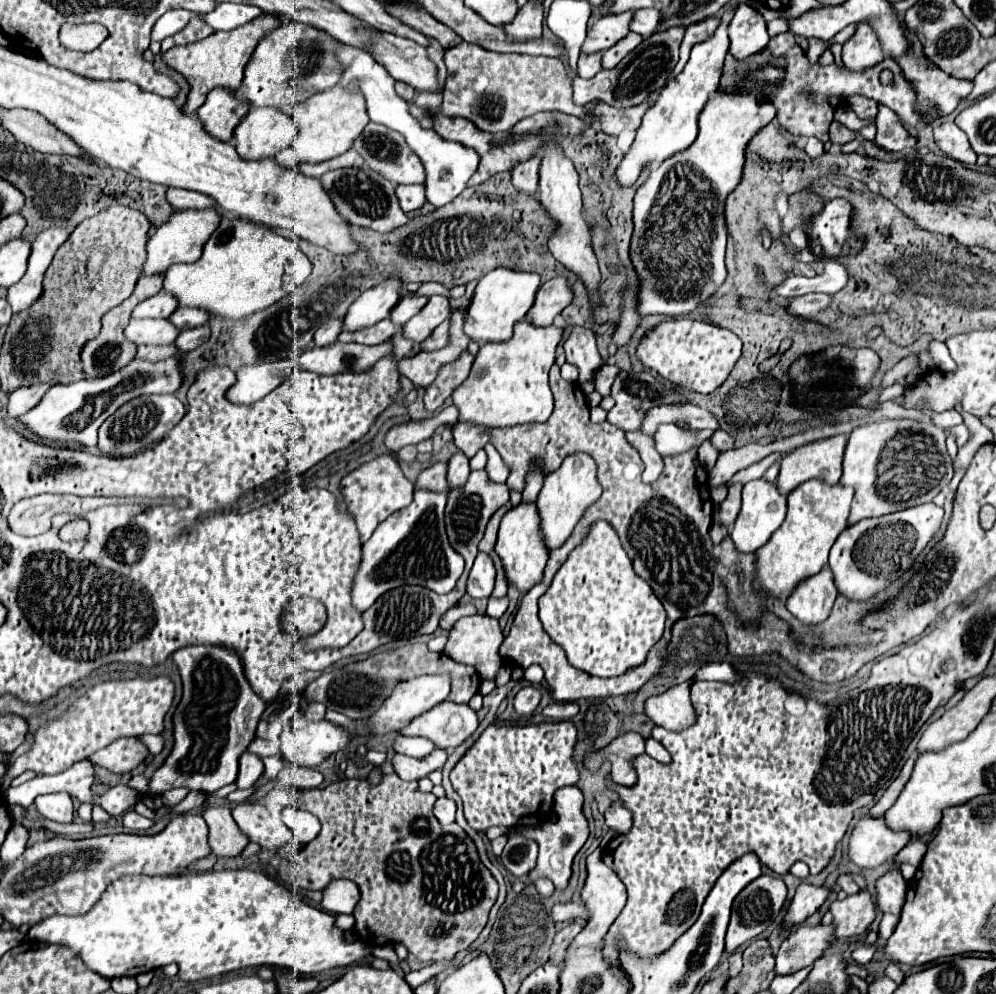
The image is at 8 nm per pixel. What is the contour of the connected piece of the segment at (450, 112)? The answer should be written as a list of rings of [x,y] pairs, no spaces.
[[[462,41],[446,49],[444,55],[448,79],[440,113],[446,117],[470,119],[482,131],[508,131],[520,119],[540,111],[566,111],[584,115],[584,107],[574,105],[570,77],[558,57],[536,57],[522,53],[496,53],[476,43]]]

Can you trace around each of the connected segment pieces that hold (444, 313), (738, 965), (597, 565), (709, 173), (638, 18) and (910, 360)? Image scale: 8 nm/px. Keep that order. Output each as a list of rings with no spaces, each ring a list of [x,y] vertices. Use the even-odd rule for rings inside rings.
[[[432,295],[430,301],[426,303],[426,307],[404,325],[404,337],[418,341],[418,343],[424,341],[442,321],[448,319],[450,311],[452,309],[450,309],[448,297]]]
[[[738,948],[738,951],[735,951],[731,954],[729,958],[729,977],[736,977],[736,973],[740,973],[743,967],[742,961],[743,948]]]
[[[596,521],[590,527],[588,537],[570,553],[568,561],[558,569],[550,589],[540,597],[540,621],[544,631],[566,651],[568,663],[598,677],[622,675],[626,669],[644,663],[650,647],[662,637],[666,611],[660,599],[654,595],[652,587],[636,575],[632,561],[616,537],[616,531],[604,523]]]
[[[716,91],[712,99],[708,99],[706,107],[700,113],[698,121],[698,139],[688,147],[688,151],[672,155],[666,159],[664,165],[656,167],[648,181],[638,189],[634,197],[634,233],[630,241],[630,261],[638,275],[638,313],[658,313],[668,317],[690,317],[694,309],[702,307],[716,289],[726,279],[726,263],[724,263],[724,249],[726,249],[726,197],[740,185],[744,163],[746,163],[746,149],[752,137],[766,127],[776,115],[772,103],[760,103],[760,99],[752,99],[752,95],[728,95]]]
[[[638,9],[632,23],[630,23],[630,29],[640,33],[642,37],[648,37],[656,31],[656,27],[660,27],[660,23],[662,23],[662,13],[660,11]]]
[[[910,354],[898,362],[890,371],[885,373],[882,379],[881,386],[883,388],[889,387],[896,382],[905,386],[906,376],[914,369],[919,367],[918,356],[915,354]]]

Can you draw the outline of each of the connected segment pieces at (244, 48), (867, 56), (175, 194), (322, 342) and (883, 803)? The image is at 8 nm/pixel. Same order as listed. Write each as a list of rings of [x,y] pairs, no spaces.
[[[264,15],[260,19],[254,19],[252,23],[246,23],[244,27],[238,27],[238,29],[232,29],[232,31],[224,31],[224,33],[212,33],[206,39],[196,41],[192,45],[174,47],[174,49],[166,51],[162,55],[162,61],[166,65],[170,65],[174,71],[178,71],[184,79],[188,79],[188,85],[190,85],[190,93],[188,93],[188,99],[186,99],[186,103],[182,107],[182,113],[186,113],[186,115],[196,113],[198,107],[206,101],[206,95],[214,87],[224,87],[224,89],[236,91],[240,87],[240,83],[242,83],[244,67],[246,67],[252,51],[256,49],[260,39],[264,39],[280,23],[282,23],[280,17]]]
[[[856,23],[856,31],[844,41],[842,59],[844,59],[844,65],[848,65],[848,69],[868,67],[884,59],[878,39],[874,31],[866,27],[866,23]]]
[[[170,189],[168,201],[176,209],[206,209],[206,207],[218,207],[218,203],[210,195],[200,195],[198,191],[188,189]]]
[[[330,319],[330,323],[324,323],[324,325],[316,331],[316,335],[314,335],[314,345],[316,345],[316,347],[328,347],[328,345],[336,343],[340,331],[342,331],[342,321]]]
[[[912,753],[912,757],[904,763],[904,767],[902,767],[902,771],[900,771],[900,775],[898,775],[898,779],[886,789],[886,793],[882,795],[882,799],[872,807],[872,811],[868,813],[868,817],[872,817],[872,819],[878,819],[878,817],[882,817],[892,805],[894,805],[894,801],[898,799],[898,795],[900,795],[900,791],[904,789],[904,785],[906,785],[906,781],[910,779],[910,773],[912,773],[912,767],[914,767],[914,761],[916,761],[916,753]]]

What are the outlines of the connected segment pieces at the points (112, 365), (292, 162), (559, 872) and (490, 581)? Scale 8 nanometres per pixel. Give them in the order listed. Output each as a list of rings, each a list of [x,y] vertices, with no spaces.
[[[162,275],[148,277],[148,279],[138,279],[134,293],[132,293],[124,303],[120,303],[118,307],[114,307],[114,309],[110,311],[110,315],[104,317],[100,335],[98,335],[94,341],[90,341],[90,343],[82,349],[82,365],[84,365],[86,379],[104,377],[104,375],[108,375],[108,373],[120,371],[122,367],[126,367],[126,365],[134,359],[134,355],[136,355],[136,345],[134,345],[134,343],[128,343],[128,341],[124,339],[124,333],[122,333],[122,331],[124,331],[124,327],[126,327],[128,321],[130,321],[132,309],[134,309],[140,301],[144,301],[144,299],[156,295],[156,293],[162,289],[162,279],[164,279]]]
[[[286,147],[284,151],[280,151],[276,157],[274,157],[280,165],[284,165],[286,169],[292,169],[292,171],[296,171],[298,169],[298,161],[296,161],[296,155],[294,155],[294,151],[290,149],[290,147]]]
[[[568,785],[556,791],[554,795],[554,811],[558,815],[556,823],[544,823],[538,827],[518,827],[516,831],[528,839],[534,839],[540,847],[536,867],[528,873],[528,881],[534,883],[538,879],[550,879],[558,891],[566,889],[566,883],[572,875],[572,859],[580,851],[580,847],[586,843],[590,829],[588,829],[588,819],[582,813],[584,805],[584,793],[576,785]]]
[[[478,553],[468,577],[468,587],[466,593],[472,599],[486,599],[490,597],[492,589],[494,589],[494,577],[496,577],[496,569],[492,565],[492,559],[488,559],[488,555]]]

